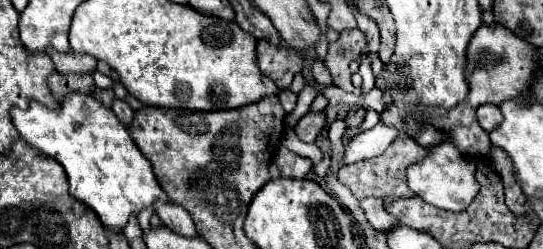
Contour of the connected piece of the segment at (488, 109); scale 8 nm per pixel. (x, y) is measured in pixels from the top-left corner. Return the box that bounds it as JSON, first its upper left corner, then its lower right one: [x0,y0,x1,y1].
[477,105,503,131]

